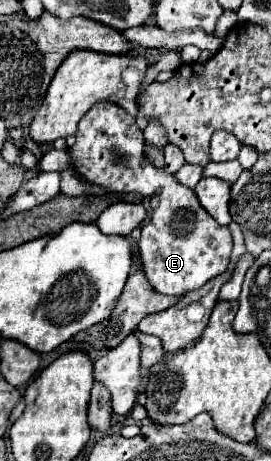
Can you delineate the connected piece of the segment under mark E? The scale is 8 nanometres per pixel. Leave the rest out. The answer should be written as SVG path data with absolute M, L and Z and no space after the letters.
M98 101L80 121L78 131L76 131L76 143L68 147L68 155L72 161L72 169L92 185L98 185L102 189L108 189L112 193L122 193L122 191L134 191L150 199L152 207L152 219L142 227L142 237L140 237L140 257L144 265L144 273L150 279L152 287L158 293L164 295L182 295L186 291L196 291L200 289L208 279L220 275L230 259L232 251L232 235L228 227L222 227L216 223L210 213L200 205L198 197L194 197L194 189L182 185L176 181L172 173L166 173L164 169L154 167L146 155L144 155L144 137L142 131L138 129L136 121L122 109L116 107L112 101Z

